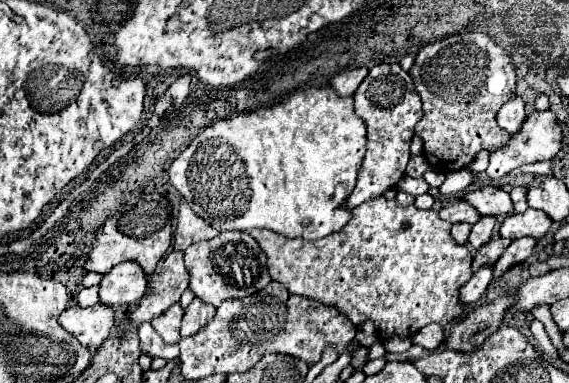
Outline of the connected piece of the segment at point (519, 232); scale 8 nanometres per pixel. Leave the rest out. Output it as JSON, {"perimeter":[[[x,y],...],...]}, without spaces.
{"perimeter":[[[527,209],[525,213],[515,213],[511,217],[505,217],[499,233],[505,239],[519,239],[525,235],[531,235],[535,239],[543,239],[551,225],[553,225],[553,221],[543,211]]]}

